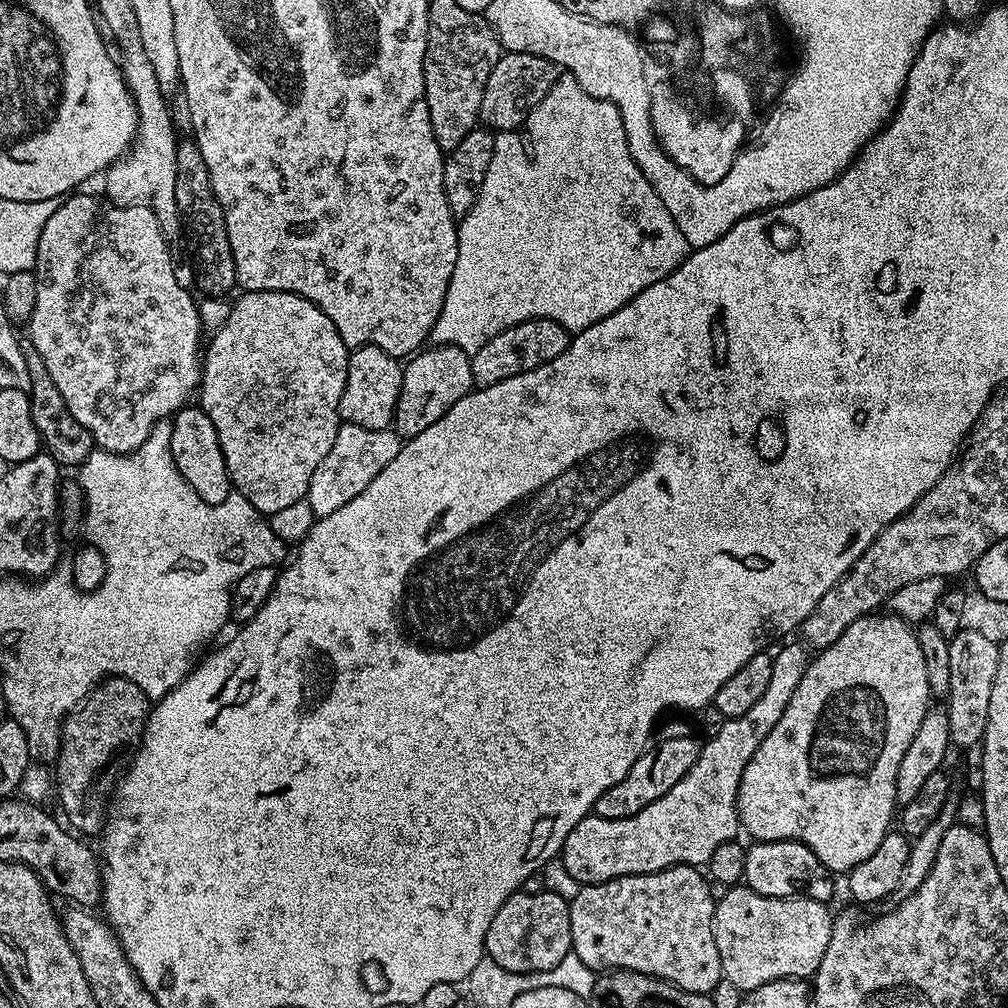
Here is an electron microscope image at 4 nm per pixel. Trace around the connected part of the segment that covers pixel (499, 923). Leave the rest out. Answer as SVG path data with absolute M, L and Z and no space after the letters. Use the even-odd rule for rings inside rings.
M521 890L506 898L506 902L502 902L502 910L494 914L490 930L486 930L485 953L506 970L516 972L550 970L572 952L569 901L545 890L528 891Z

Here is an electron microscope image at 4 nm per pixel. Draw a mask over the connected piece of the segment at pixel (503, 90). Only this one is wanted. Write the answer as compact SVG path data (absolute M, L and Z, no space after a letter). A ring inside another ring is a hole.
M504 52L500 61L490 70L490 78L486 78L486 90L482 94L482 106L480 107L480 120L489 129L500 132L510 132L519 129L528 117L534 106L546 98L546 94L556 85L558 79L558 66L538 54L526 54L525 52Z

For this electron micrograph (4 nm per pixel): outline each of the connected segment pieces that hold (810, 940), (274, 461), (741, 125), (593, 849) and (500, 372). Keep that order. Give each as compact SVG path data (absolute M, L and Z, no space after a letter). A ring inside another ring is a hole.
M746 886L729 887L726 898L716 901L712 923L723 979L746 993L778 978L815 977L822 954L830 946L834 916L828 910L828 904L801 896L770 898Z
M244 292L237 300L231 301L230 318L226 318L226 326L211 333L209 342L202 352L202 371L198 389L198 407L214 422L214 430L218 430L218 442L222 450L222 458L226 462L228 479L235 491L241 492L246 499L260 512L271 514L291 506L294 502L305 499L310 486L310 478L314 478L314 470L318 470L318 462L330 454L330 446L334 446L334 438L341 426L340 399L346 386L346 370L348 369L349 349L342 342L338 330L334 330L334 322L314 306L306 298L289 292Z
M662 54L647 57L645 79L646 91L650 98L650 114L654 122L656 137L666 154L682 170L686 170L699 184L717 184L726 178L726 174L734 166L734 158L745 147L744 135L748 132L748 122L752 116L752 108L738 104L696 104L696 120L684 110L684 106L676 100L678 94L672 94L672 78L666 74L666 58Z
M797 642L797 644L788 644L785 643L783 646L785 648L780 648L777 652L774 652L772 656L772 669L770 670L770 682L766 686L766 691L762 694L762 698L758 698L758 702L754 702L754 707L751 710L746 710L746 714L742 714L738 718L734 718L733 720L725 719L724 725L722 726L722 730L718 730L718 734L711 738L705 739L703 741L700 753L698 754L698 762L694 762L694 766L690 766L690 770L686 770L686 774L682 777L678 782L674 782L674 786L670 786L670 790L666 794L662 794L662 798L658 798L658 802L650 802L650 806L646 806L646 810L638 810L638 814L634 814L630 818L618 818L617 820L607 820L606 818L602 818L601 816L590 814L586 818L582 818L582 822L578 822L578 826L574 826L574 830L570 830L570 834L566 838L566 842L564 843L563 848L560 849L560 855L558 859L560 859L564 864L566 870L570 872L572 878L576 879L577 882L583 886L585 884L601 884L602 882L606 882L607 880L613 880L614 878L618 878L619 876L641 876L642 874L650 874L651 872L661 872L663 868L672 868L676 864L691 864L693 866L704 866L707 865L708 859L710 858L710 854L714 854L714 850L718 850L718 846L722 846L726 842L730 842L731 840L737 839L738 833L741 831L740 827L740 815L738 814L738 810L736 809L736 799L738 798L738 786L742 782L742 772L746 770L746 764L750 762L750 758L754 758L754 750L758 750L758 746L762 746L762 742L766 738L766 734L770 734L770 730L774 730L774 726L778 726L778 718L782 718L783 712L786 710L786 706L790 706L790 698L794 698L794 690L798 690L798 682L802 682L802 674L805 670L808 669L808 662L810 659L810 652L807 647L803 643Z
M527 320L518 326L510 326L494 334L494 338L490 338L482 350L471 353L473 385L476 388L494 386L494 382L506 382L506 378L514 378L514 374L549 364L558 358L558 354L562 354L562 350L566 350L569 339L570 333L553 320Z

